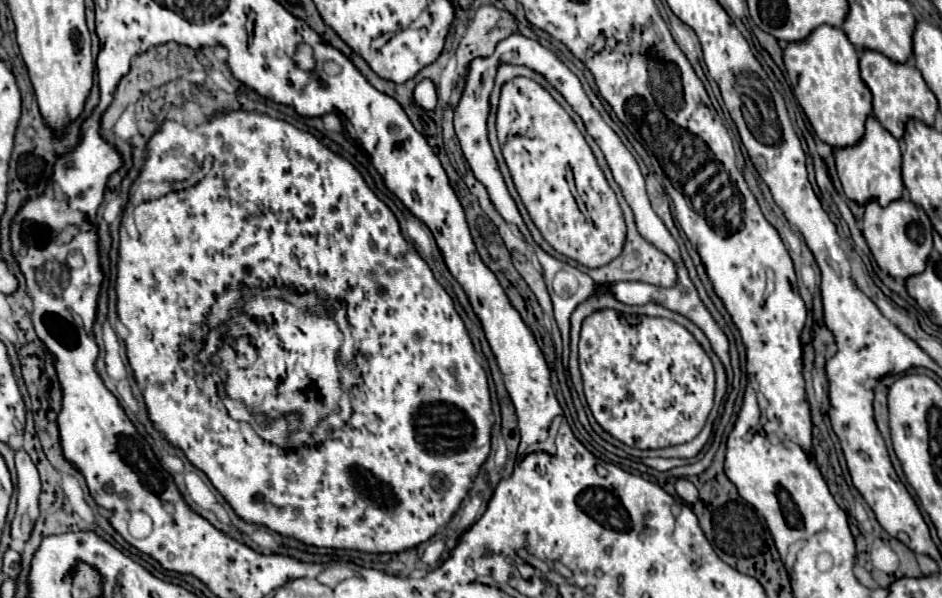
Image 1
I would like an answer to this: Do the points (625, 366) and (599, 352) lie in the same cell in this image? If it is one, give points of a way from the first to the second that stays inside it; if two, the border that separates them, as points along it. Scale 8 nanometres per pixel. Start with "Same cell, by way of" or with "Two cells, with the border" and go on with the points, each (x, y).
Same cell, by way of (613, 356)

